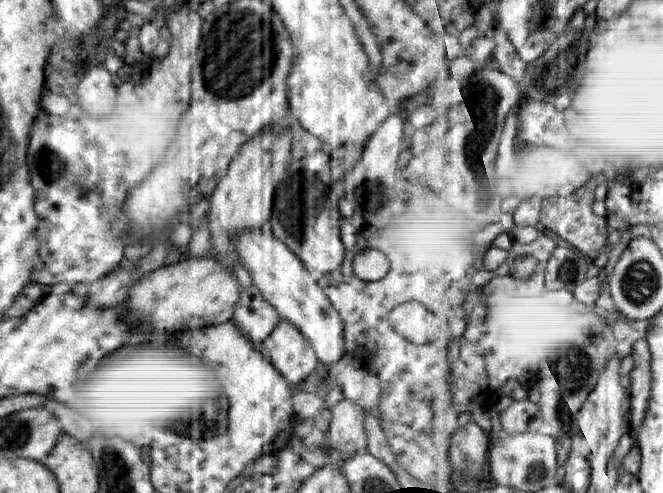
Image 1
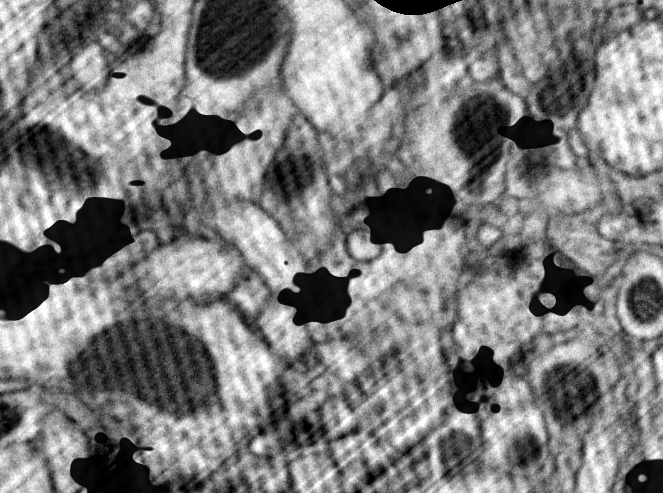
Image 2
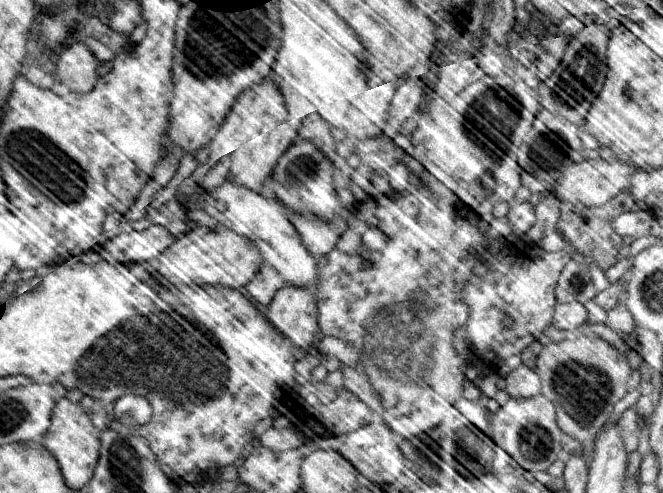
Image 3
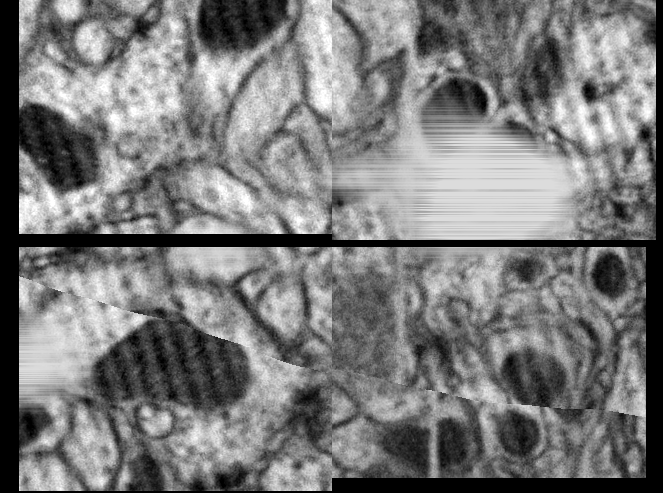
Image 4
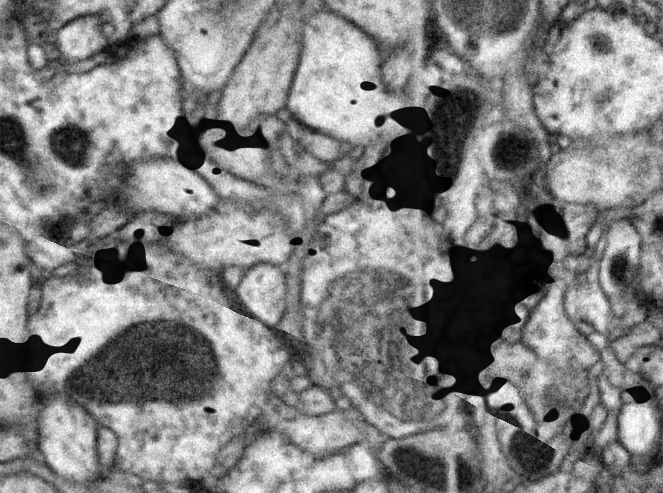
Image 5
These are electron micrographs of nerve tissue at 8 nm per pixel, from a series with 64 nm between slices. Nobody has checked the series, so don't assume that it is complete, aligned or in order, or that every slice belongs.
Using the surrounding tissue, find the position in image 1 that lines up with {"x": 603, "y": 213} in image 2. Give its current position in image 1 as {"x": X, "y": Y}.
{"x": 596, "y": 193}

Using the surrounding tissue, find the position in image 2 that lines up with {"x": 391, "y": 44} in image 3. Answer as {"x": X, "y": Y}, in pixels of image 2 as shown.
{"x": 404, "y": 38}

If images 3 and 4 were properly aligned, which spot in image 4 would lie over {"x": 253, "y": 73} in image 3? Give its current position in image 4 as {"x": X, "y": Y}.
{"x": 268, "y": 51}

